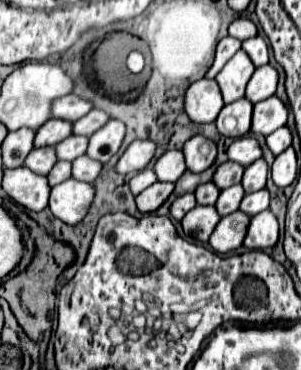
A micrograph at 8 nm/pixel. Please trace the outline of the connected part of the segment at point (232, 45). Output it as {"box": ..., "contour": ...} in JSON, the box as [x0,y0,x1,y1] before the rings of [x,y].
{"box":[206,36,240,79],"contour":[[[226,36],[226,38],[222,38],[220,42],[218,42],[218,46],[216,46],[216,60],[214,60],[214,64],[210,66],[210,70],[206,72],[206,78],[214,79],[214,76],[222,70],[222,66],[240,50],[240,40],[236,40],[236,38],[232,38],[232,36]]]}

